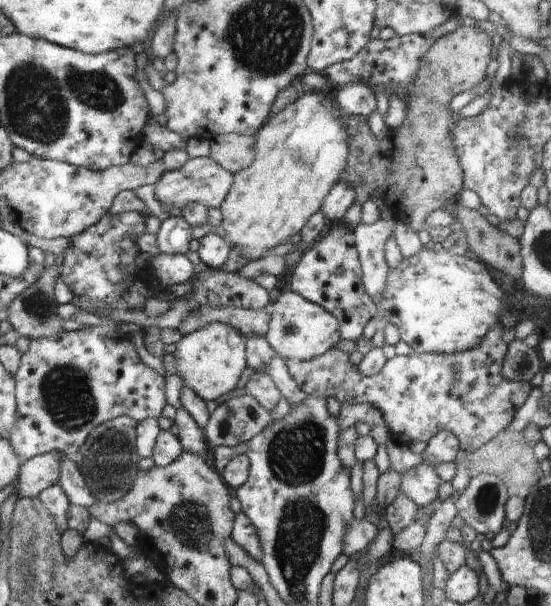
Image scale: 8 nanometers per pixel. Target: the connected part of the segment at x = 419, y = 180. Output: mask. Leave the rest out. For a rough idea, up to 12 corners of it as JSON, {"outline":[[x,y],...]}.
{"outline":[[461,25],[419,59],[383,139],[341,113],[357,204],[417,233],[464,172],[449,104],[486,79],[490,37]]}

